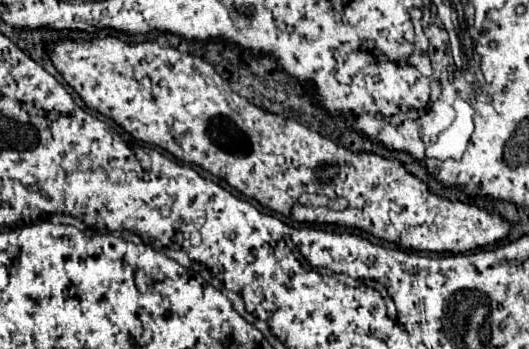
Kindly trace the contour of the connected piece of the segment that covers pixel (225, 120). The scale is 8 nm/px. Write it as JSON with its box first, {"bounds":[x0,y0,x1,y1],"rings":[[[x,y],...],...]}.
{"bounds":[49,36,511,252],"rings":[[[115,36],[83,42],[83,40],[61,40],[49,46],[51,60],[61,72],[65,82],[83,98],[85,106],[99,114],[115,120],[133,138],[169,150],[177,160],[197,164],[213,176],[225,180],[231,188],[247,198],[257,200],[261,206],[293,216],[297,196],[303,192],[325,194],[329,198],[339,196],[347,200],[345,210],[331,210],[327,206],[313,208],[301,206],[301,222],[309,224],[337,224],[343,228],[359,228],[373,234],[379,240],[393,242],[407,250],[421,252],[469,252],[477,246],[487,246],[509,234],[511,224],[497,214],[487,214],[473,204],[451,202],[427,190],[427,184],[405,172],[401,162],[387,160],[377,154],[351,152],[329,138],[297,124],[291,118],[283,118],[265,112],[245,98],[235,94],[227,82],[215,72],[215,68],[197,56],[183,54],[157,42],[129,44]]]}

